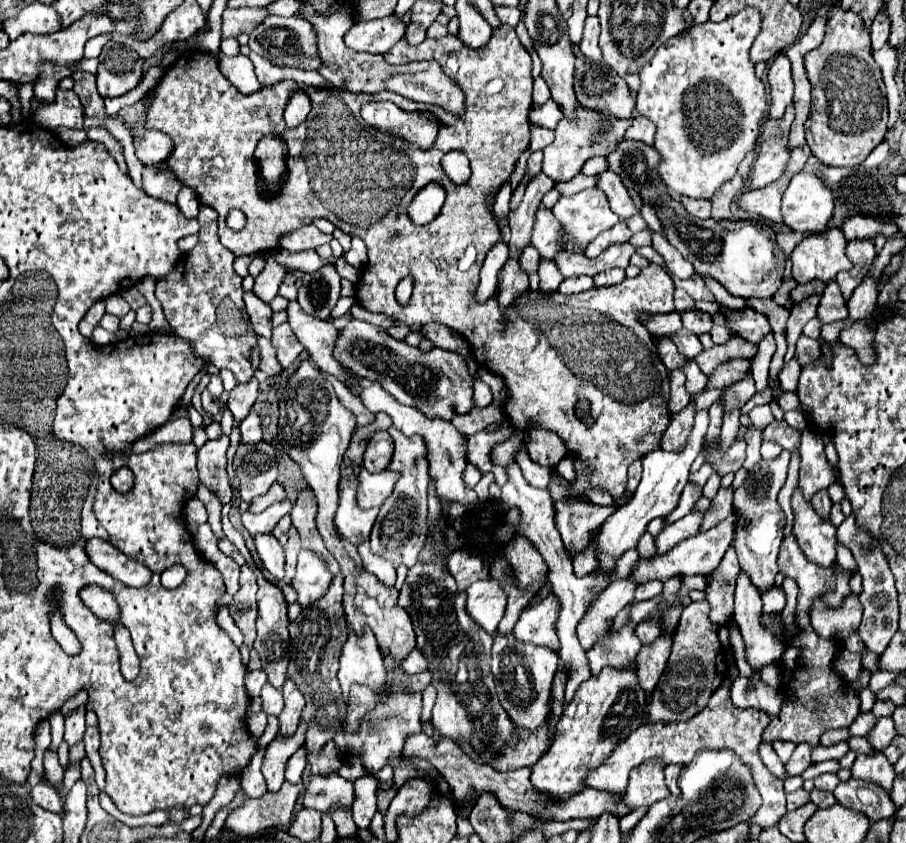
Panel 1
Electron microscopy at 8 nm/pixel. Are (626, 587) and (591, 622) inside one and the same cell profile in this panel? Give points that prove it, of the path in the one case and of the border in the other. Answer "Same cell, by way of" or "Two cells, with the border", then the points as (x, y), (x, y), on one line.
Same cell, by way of (606, 600)

